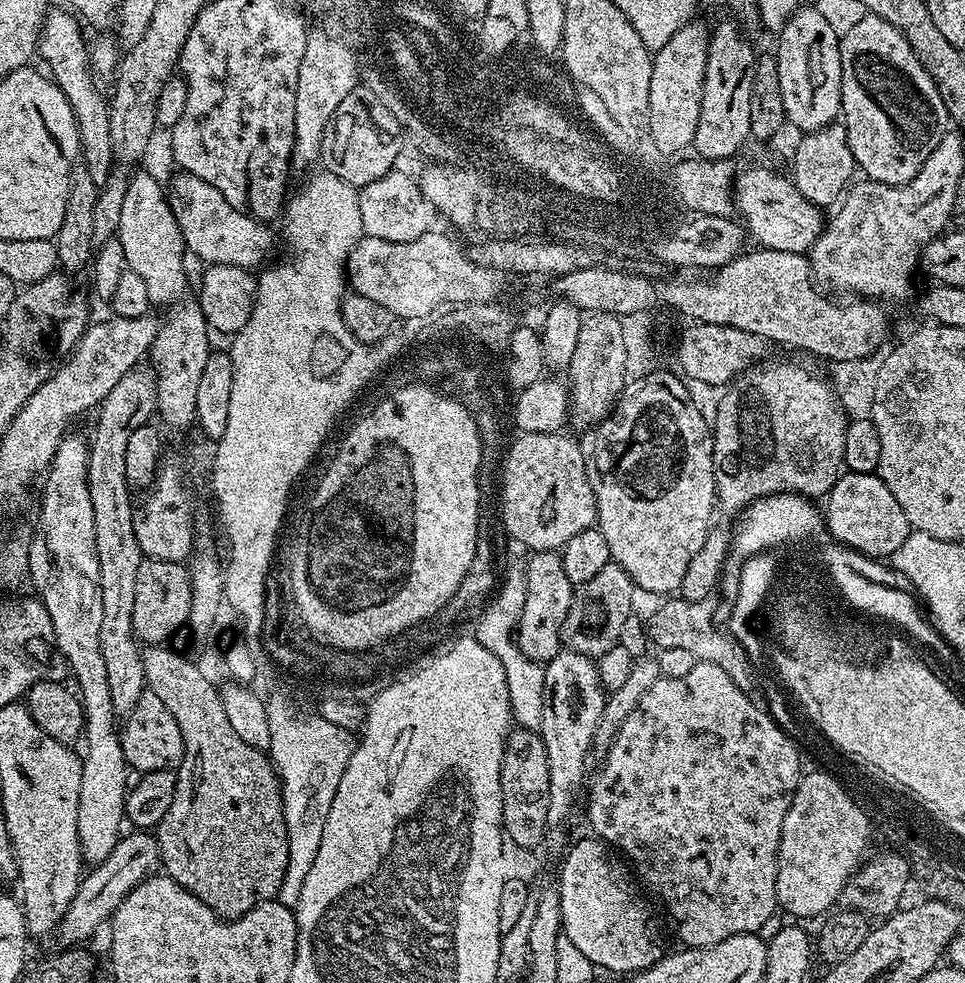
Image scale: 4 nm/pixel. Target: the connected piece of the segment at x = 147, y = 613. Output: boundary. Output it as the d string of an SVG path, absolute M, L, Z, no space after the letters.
M141 559L138 566L138 583L134 586L134 634L144 646L160 646L180 627L188 624L192 609L192 583L188 569L175 560Z

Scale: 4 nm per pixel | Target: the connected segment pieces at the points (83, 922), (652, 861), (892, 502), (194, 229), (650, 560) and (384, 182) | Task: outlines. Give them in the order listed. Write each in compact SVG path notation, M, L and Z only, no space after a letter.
M132 830L129 833L129 836L128 833L121 835L120 841L116 843L114 850L110 850L107 858L101 864L95 865L81 879L74 902L70 902L62 922L54 933L54 940L60 943L61 949L87 945L87 940L103 924L105 927L111 921L112 913L130 894L130 890L138 887L148 876L157 875L161 863L160 847L155 835L148 830Z
M697 662L694 670L690 670L690 674L685 674L682 678L661 678L654 682L654 686L650 686L650 690L646 690L646 694L642 694L642 702L634 706L634 714L630 714L626 722L622 722L612 744L603 753L604 765L601 766L600 773L593 780L591 777L590 787L586 792L591 835L604 841L609 849L630 861L639 883L645 889L648 887L672 915L672 920L676 923L676 936L681 940L679 943L686 948L709 948L738 934L759 933L766 918L778 912L778 846L782 838L782 822L786 822L786 810L790 810L790 802L794 798L796 787L800 785L802 754L796 749L799 748L797 741L781 729L771 715L767 716L756 702L753 697L738 690L734 682L730 682L730 674L726 674L726 670L713 664Z
M845 471L836 479L826 503L829 534L840 544L860 552L866 558L891 558L898 546L906 542L910 531L906 514L902 506L898 506L894 494L890 494L890 486L886 486L878 474Z
M183 170L175 174L172 188L170 184L170 199L185 249L204 260L205 265L225 264L249 270L259 269L269 259L272 232L268 228L271 227L234 210L234 206L230 206L230 202L226 202L226 198L222 198L214 186L210 186L210 182L202 182L202 178Z
M652 370L640 379L633 379L621 392L619 400L616 401L612 411L608 413L607 420L595 429L595 432L597 431L596 441L592 444L592 452L590 448L588 477L592 480L592 489L596 499L595 527L600 529L602 538L606 540L606 546L610 546L611 563L622 566L622 570L626 570L626 574L641 593L668 592L664 594L672 594L679 589L682 578L686 578L686 566L690 566L690 560L694 558L694 554L698 554L698 550L702 550L709 531L713 527L712 511L715 513L718 508L715 485L716 472L714 471L714 459L710 454L709 421L704 420L699 406L692 401L692 396L688 393L686 386L688 384L676 372L675 374Z
M395 168L375 182L359 189L359 209L365 235L383 241L416 241L427 233L436 219L435 209L421 192L420 183L402 169Z

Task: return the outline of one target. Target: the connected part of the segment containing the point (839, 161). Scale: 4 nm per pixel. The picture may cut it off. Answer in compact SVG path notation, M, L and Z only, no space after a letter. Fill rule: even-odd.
M833 122L825 128L819 128L817 132L805 132L799 138L801 140L792 152L790 179L804 200L821 210L827 209L827 204L835 205L849 191L853 183L852 172L857 171L854 154L850 154L846 130L843 123Z

